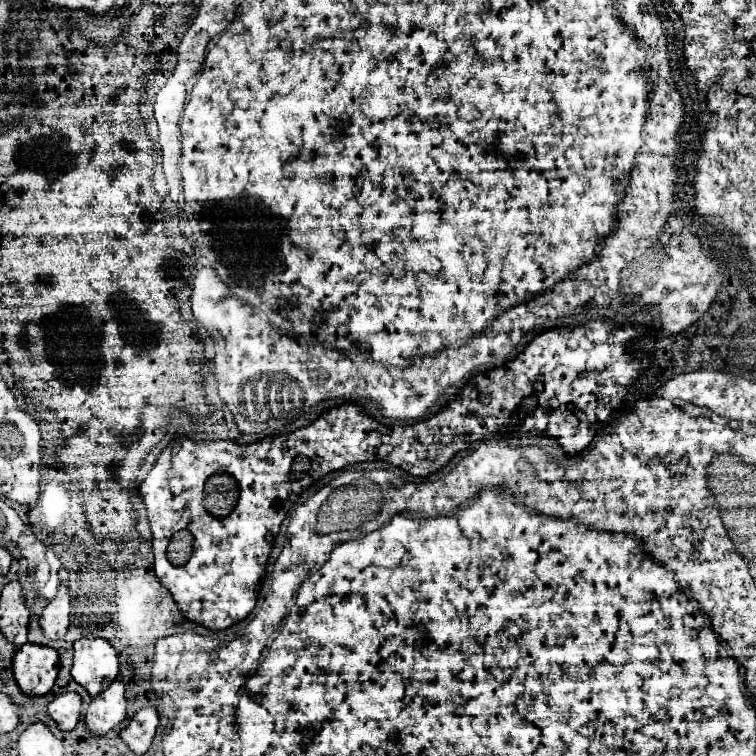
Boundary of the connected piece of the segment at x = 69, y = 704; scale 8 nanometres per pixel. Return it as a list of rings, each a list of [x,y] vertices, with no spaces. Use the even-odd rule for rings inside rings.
[[[72,691],[60,693],[60,695],[54,697],[54,701],[50,701],[48,713],[58,723],[58,727],[62,731],[72,731],[80,721],[82,699],[80,699],[78,693],[72,693]]]

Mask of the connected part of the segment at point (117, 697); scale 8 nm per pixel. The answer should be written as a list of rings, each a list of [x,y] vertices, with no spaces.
[[[116,677],[106,691],[92,699],[84,717],[88,729],[96,735],[108,733],[112,727],[126,719],[126,707],[126,683],[120,677]]]

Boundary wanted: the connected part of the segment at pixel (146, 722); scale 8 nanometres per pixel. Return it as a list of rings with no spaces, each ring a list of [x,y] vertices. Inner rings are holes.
[[[148,705],[148,707],[142,707],[130,719],[130,723],[120,731],[120,737],[132,749],[132,753],[144,755],[154,741],[156,727],[158,727],[158,709]]]

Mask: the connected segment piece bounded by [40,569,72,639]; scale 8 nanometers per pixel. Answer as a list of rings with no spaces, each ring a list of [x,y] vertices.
[[[60,571],[60,587],[56,597],[46,605],[46,609],[40,615],[40,627],[50,639],[60,639],[66,635],[72,619],[72,597],[68,589],[68,571]]]

